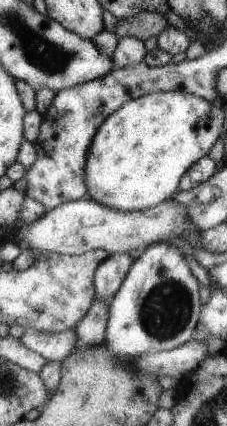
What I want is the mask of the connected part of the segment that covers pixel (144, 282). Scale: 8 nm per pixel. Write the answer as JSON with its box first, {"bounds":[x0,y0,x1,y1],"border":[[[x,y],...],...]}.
{"bounds":[105,242,201,362],"border":[[[167,242],[151,244],[134,259],[122,286],[108,303],[105,347],[120,362],[128,362],[149,352],[172,350],[193,339],[194,329],[201,313],[199,282],[190,270],[183,254],[182,251]]]}

